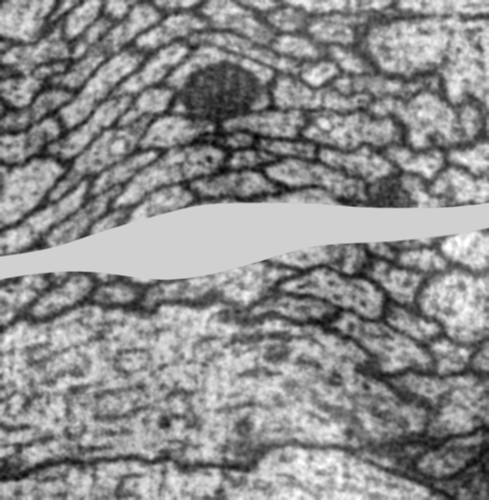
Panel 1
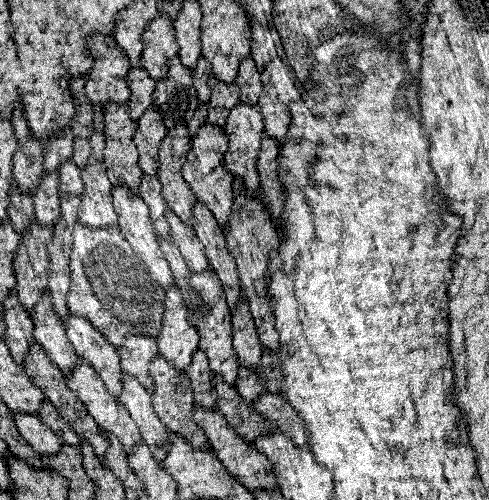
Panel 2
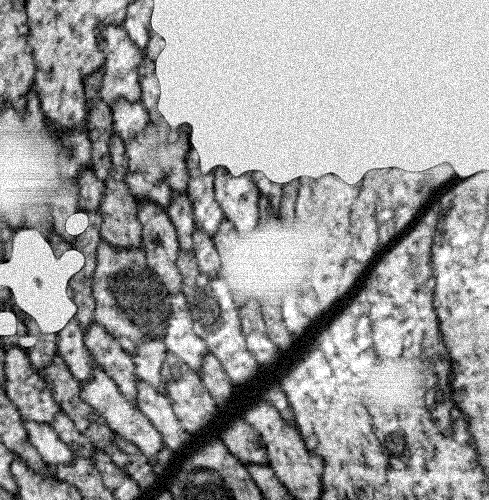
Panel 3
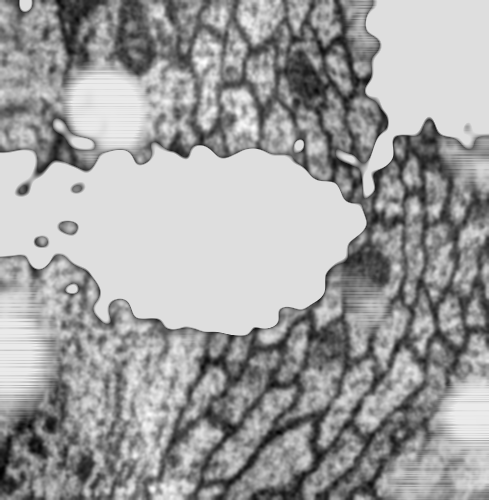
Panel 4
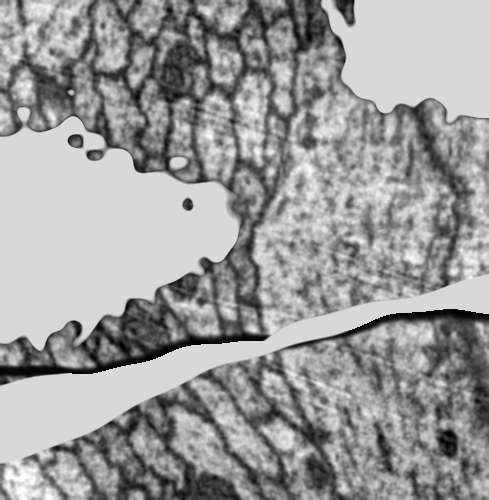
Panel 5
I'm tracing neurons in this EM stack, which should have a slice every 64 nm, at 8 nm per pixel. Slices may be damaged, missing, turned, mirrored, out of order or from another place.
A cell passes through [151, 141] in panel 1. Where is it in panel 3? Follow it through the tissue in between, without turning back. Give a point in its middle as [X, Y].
[181, 341]

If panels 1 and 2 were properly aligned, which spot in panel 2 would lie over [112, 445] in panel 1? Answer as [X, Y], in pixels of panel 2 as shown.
[432, 344]

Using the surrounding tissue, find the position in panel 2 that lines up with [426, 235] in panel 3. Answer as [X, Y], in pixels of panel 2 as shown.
[448, 245]

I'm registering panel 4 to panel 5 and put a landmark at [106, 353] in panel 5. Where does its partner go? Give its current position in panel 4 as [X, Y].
[372, 365]

